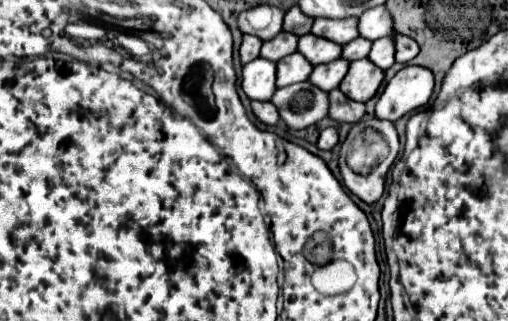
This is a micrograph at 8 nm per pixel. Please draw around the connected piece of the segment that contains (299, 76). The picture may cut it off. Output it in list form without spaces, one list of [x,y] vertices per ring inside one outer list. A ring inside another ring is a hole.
[[[293,52],[291,56],[277,62],[277,86],[283,88],[295,82],[303,82],[311,76],[311,72],[313,72],[313,66],[307,64],[307,60],[299,56],[299,52]]]

